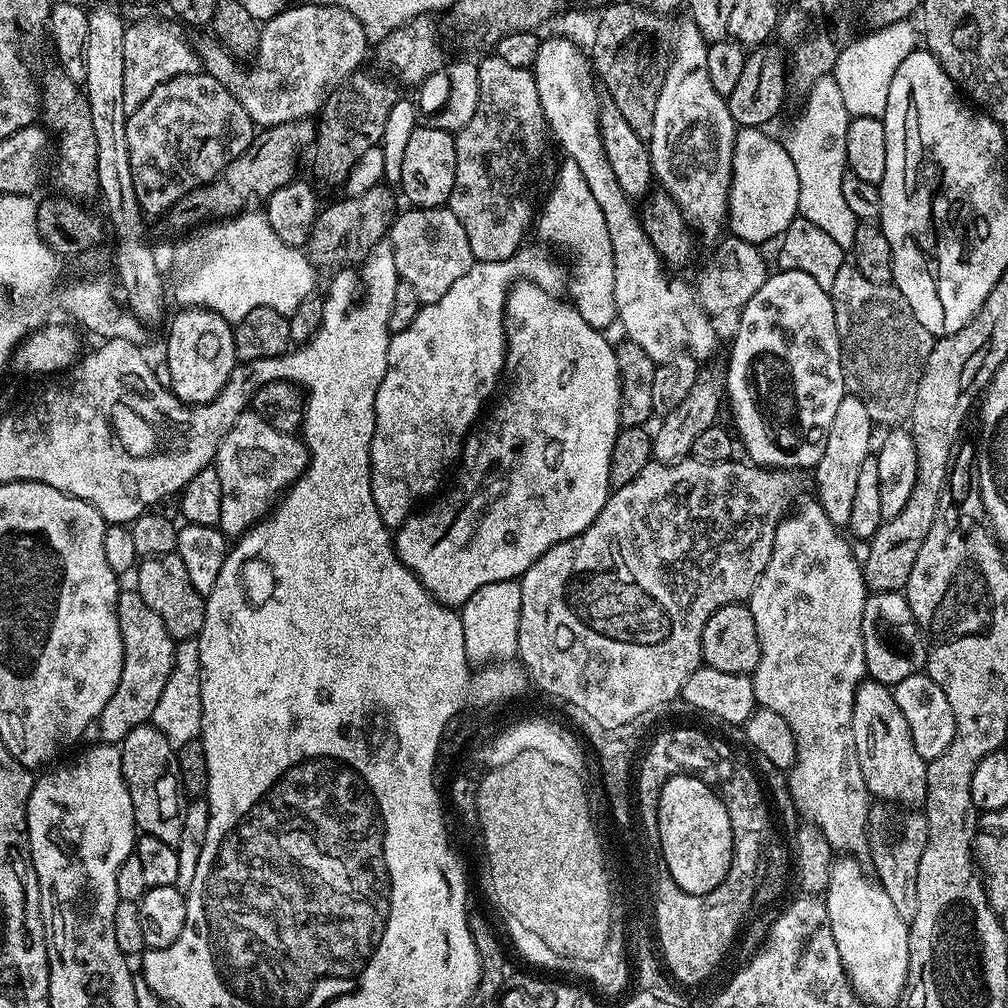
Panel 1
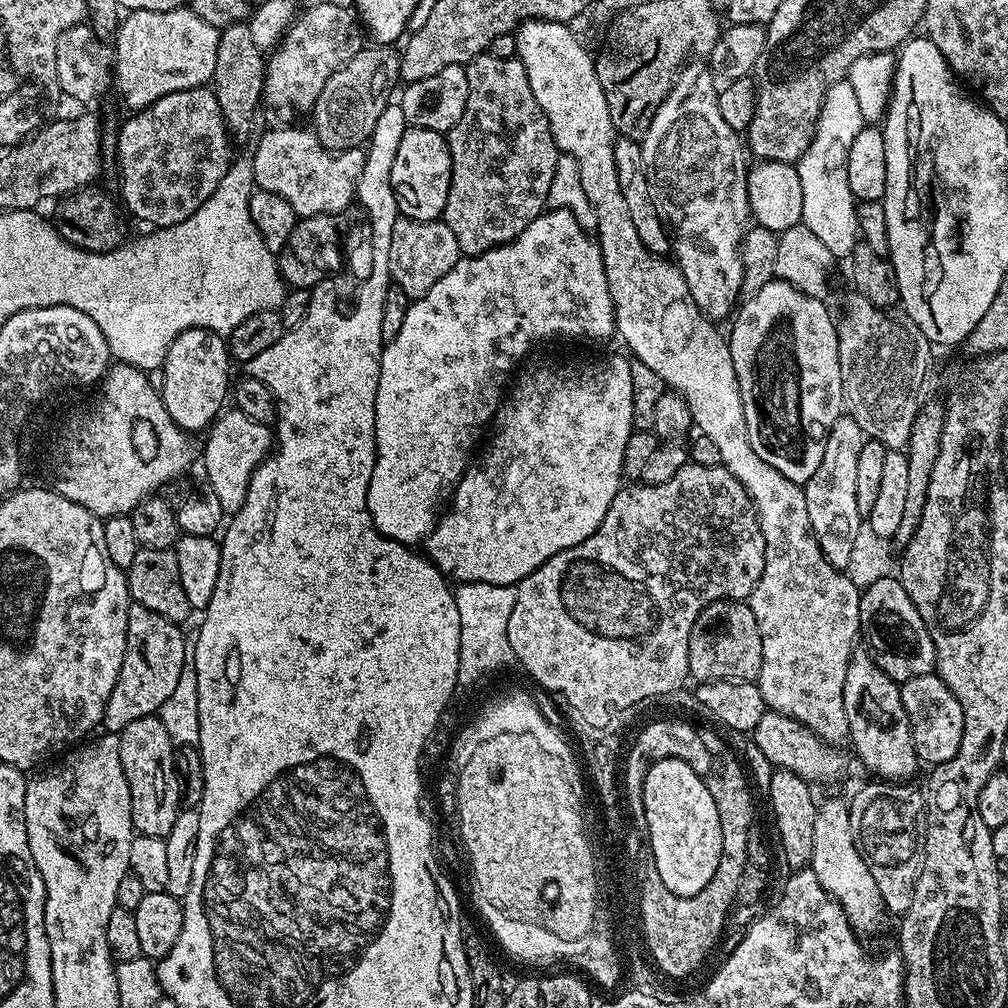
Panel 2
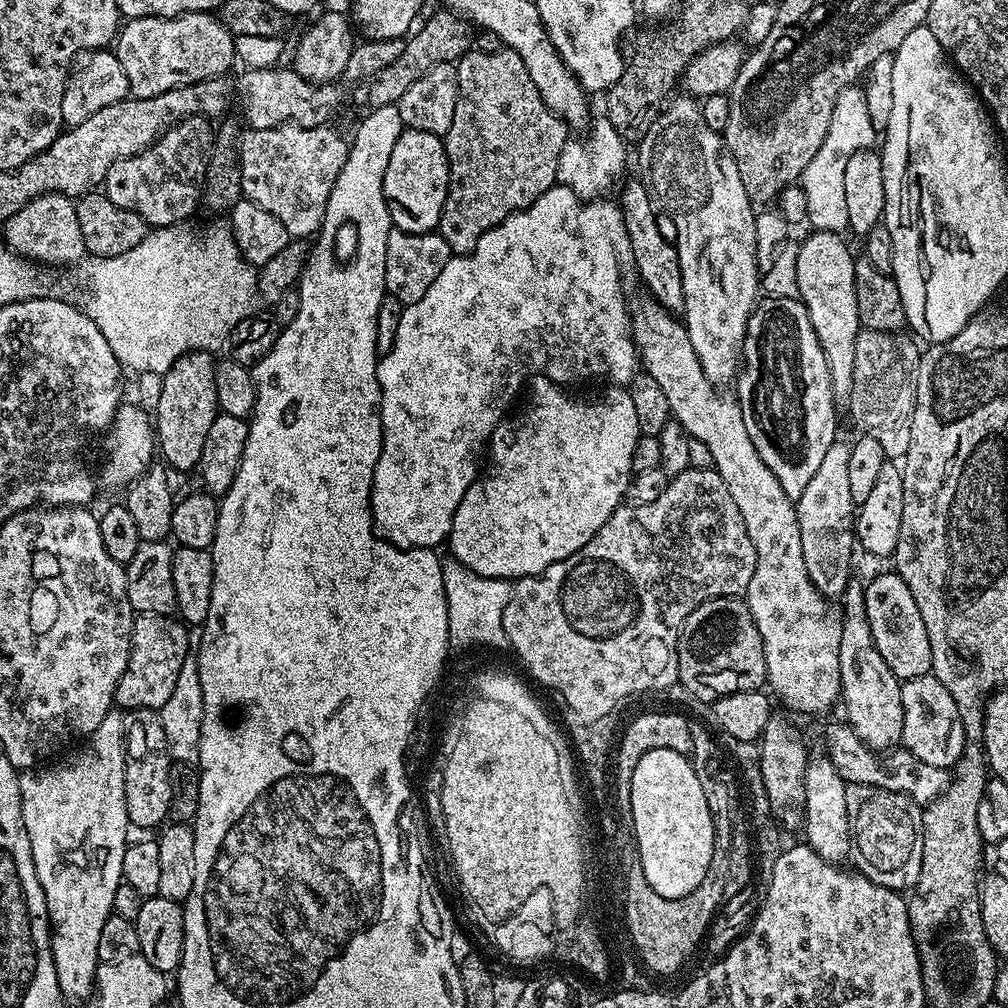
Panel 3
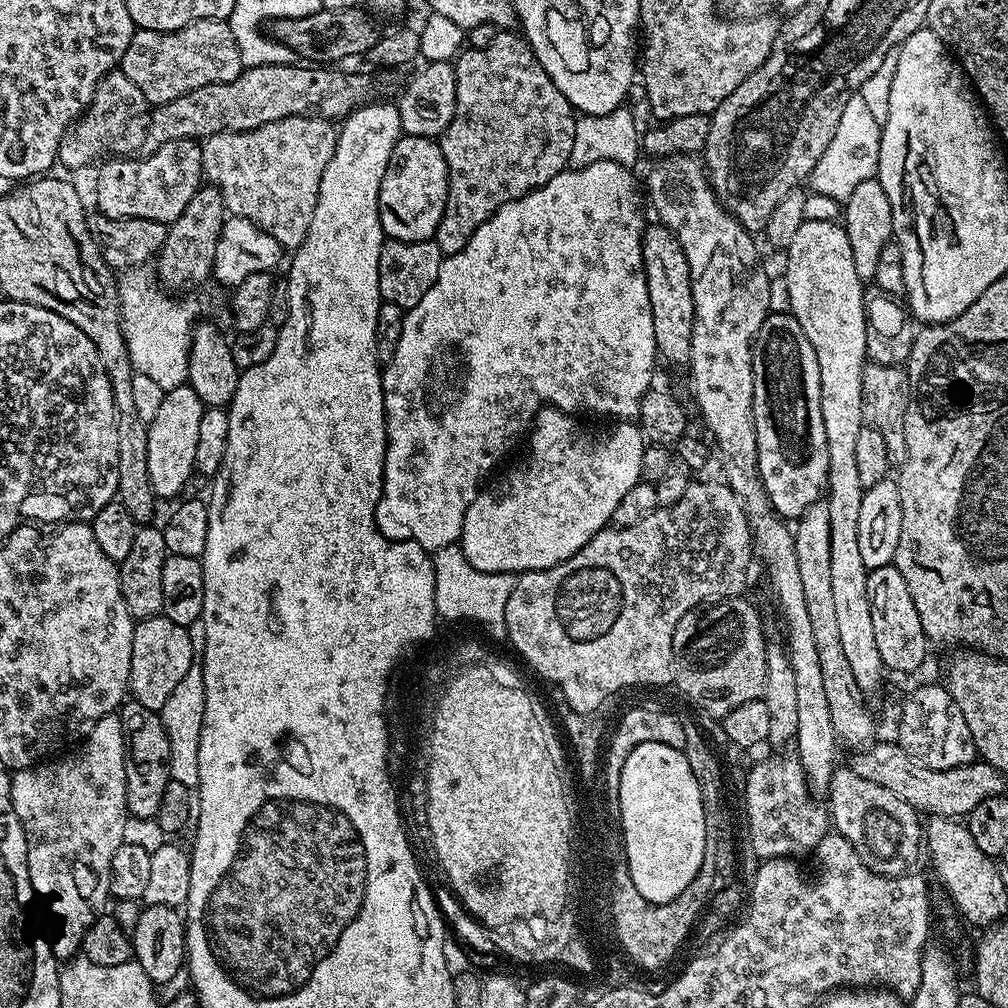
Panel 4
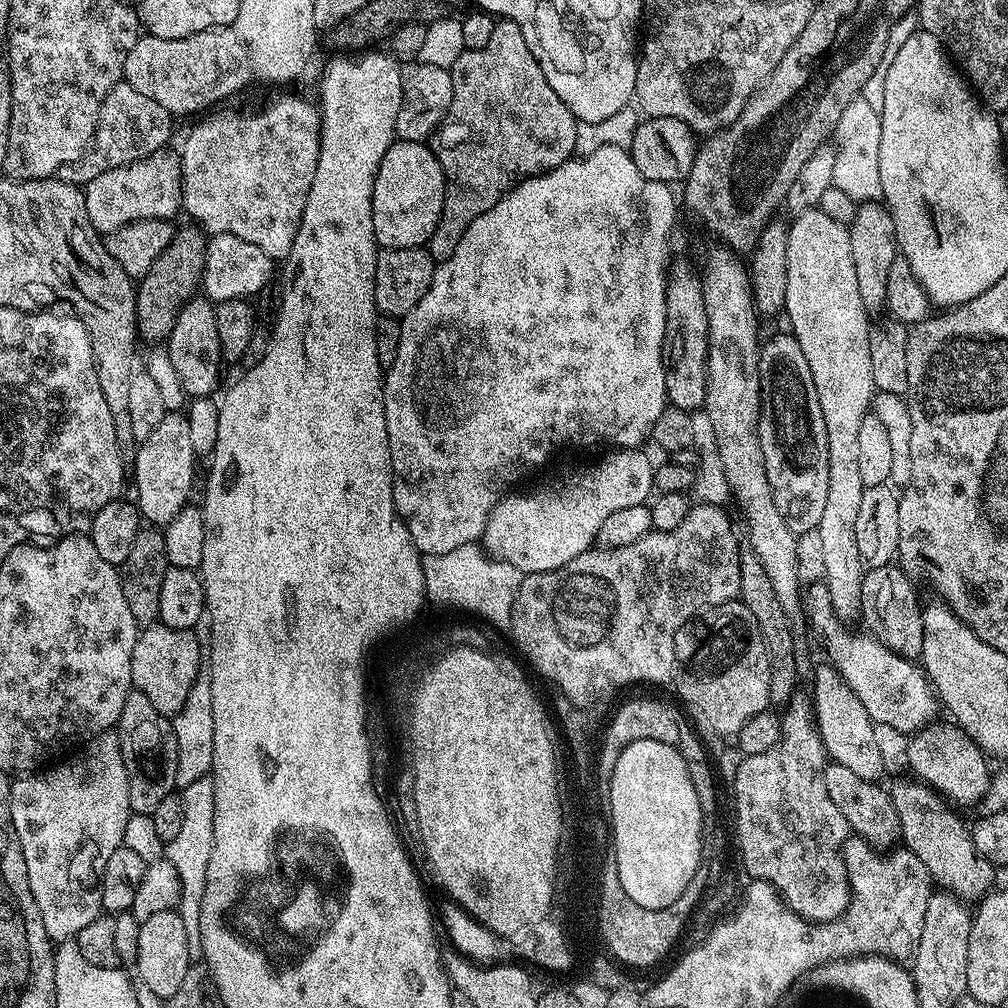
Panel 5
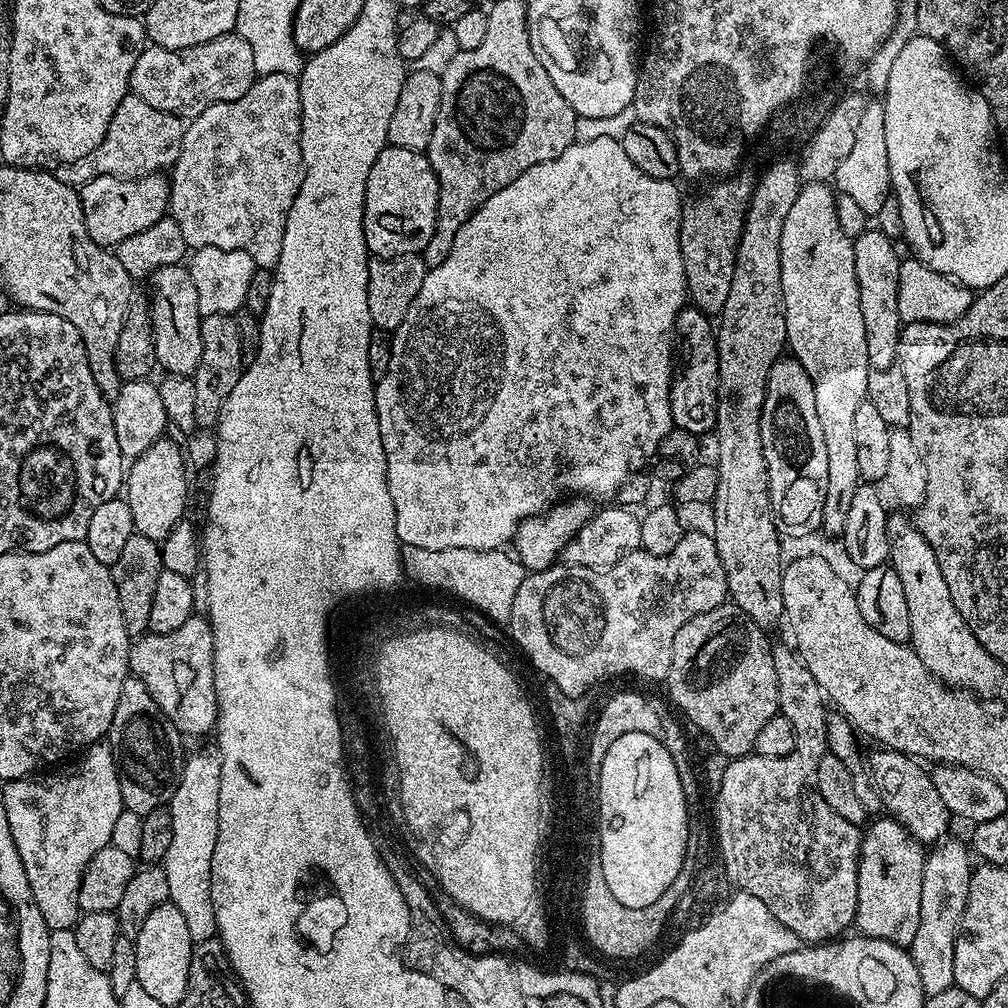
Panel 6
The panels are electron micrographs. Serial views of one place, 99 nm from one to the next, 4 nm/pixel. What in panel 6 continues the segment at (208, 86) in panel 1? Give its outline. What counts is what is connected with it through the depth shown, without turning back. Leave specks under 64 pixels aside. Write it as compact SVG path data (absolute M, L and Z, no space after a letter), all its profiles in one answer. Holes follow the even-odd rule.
M164 174L143 176L137 180L124 180L121 176L96 176L90 182L79 185L78 191L86 234L106 249L122 243L130 238L130 234L138 234L154 226L154 222L161 220L169 211L172 199L172 185Z

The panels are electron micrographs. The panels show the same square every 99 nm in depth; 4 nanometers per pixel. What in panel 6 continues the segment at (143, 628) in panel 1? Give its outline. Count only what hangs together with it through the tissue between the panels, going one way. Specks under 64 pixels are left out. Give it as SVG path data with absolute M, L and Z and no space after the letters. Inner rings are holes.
M193 614L170 634L148 632L139 637L128 649L128 670L146 685L150 698L185 737L209 735L215 729L214 634L207 615Z

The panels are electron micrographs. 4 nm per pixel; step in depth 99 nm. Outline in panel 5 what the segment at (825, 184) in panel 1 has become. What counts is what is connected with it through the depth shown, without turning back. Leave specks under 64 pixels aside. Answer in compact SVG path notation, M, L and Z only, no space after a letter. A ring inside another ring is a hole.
M862 95L851 100L838 120L834 133L834 170L832 187L850 194L857 202L872 202L880 196L878 174L878 150L882 146L882 124L880 114L873 111Z

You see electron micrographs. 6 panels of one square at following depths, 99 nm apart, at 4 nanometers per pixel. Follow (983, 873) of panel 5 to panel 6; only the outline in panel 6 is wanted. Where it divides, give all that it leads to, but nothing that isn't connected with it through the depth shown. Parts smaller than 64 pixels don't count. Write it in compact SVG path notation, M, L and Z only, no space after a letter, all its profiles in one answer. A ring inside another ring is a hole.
M885 748L876 751L872 756L869 755L869 771L882 794L884 812L925 846L935 845L945 839L947 832L944 831L948 828L950 813L946 802L939 797L929 769L904 752Z

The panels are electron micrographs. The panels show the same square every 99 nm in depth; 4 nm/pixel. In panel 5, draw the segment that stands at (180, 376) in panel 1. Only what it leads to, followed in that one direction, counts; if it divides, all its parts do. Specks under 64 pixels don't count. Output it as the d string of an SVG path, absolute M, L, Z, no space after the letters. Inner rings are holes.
M165 411L162 422L158 422L158 426L154 426L154 430L150 430L150 434L145 440L139 441L135 452L136 496L134 495L134 500L140 509L140 515L152 526L168 524L170 518L174 518L174 514L178 514L178 510L182 510L188 504L187 495L191 476L198 471L197 465L192 465L195 460L198 460L198 453L194 450L194 446L190 446L190 426L187 415L183 411Z

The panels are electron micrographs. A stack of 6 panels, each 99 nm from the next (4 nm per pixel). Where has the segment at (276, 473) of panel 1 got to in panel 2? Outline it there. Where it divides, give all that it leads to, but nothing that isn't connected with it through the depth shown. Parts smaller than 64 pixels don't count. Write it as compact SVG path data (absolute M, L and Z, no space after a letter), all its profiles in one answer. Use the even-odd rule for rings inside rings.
M238 410L221 411L207 429L208 441L204 444L204 476L207 487L214 490L222 506L225 517L231 516L244 505L246 490L252 481L256 467L260 465L274 448L274 432L262 422L254 422Z

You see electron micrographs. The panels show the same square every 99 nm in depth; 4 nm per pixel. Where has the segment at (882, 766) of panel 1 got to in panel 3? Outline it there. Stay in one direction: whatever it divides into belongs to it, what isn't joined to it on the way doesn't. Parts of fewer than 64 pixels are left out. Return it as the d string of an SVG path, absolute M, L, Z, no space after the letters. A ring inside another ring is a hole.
M848 583L842 597L842 611L840 617L842 618L842 642L838 646L838 670L840 671L840 694L842 697L842 705L844 704L844 712L848 715L848 717L846 717L846 723L849 728L855 730L858 734L858 738L862 738L862 742L866 742L866 746L870 746L871 748L875 748L877 750L891 750L897 747L897 745L899 745L902 741L902 698L900 697L901 681L896 679L895 674L893 674L890 670L890 666L886 666L886 662L883 660L882 654L878 654L878 646L874 646L874 634L870 631L870 618L866 618L863 583Z

